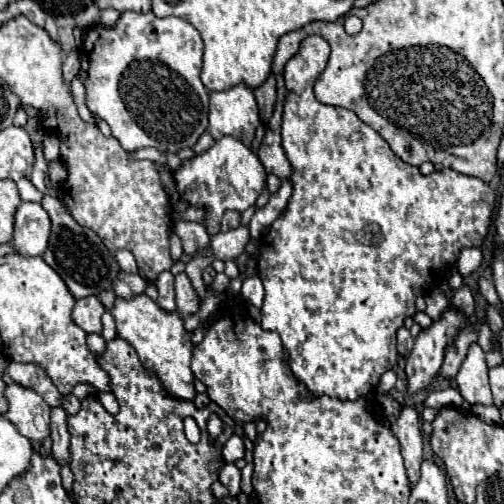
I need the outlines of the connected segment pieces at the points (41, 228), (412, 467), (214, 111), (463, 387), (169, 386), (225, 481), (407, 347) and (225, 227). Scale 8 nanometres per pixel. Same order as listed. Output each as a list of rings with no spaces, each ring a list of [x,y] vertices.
[[[21,202],[15,212],[11,244],[21,256],[41,256],[49,242],[51,220],[39,202]]]
[[[403,406],[397,416],[397,424],[393,424],[391,430],[401,442],[401,456],[405,460],[409,480],[411,484],[417,484],[419,468],[423,462],[423,436],[417,410],[411,406]]]
[[[237,84],[229,90],[211,92],[209,98],[209,134],[215,140],[235,136],[245,146],[251,146],[255,130],[261,124],[253,90],[247,84]]]
[[[473,342],[455,378],[461,396],[469,404],[485,404],[485,406],[493,404],[489,382],[487,382],[487,370],[489,368],[485,364],[485,352],[477,342]]]
[[[137,294],[133,298],[115,298],[111,314],[117,324],[117,338],[129,342],[129,346],[135,348],[143,368],[147,368],[159,378],[163,390],[175,400],[193,400],[195,378],[189,368],[193,346],[191,346],[191,334],[183,328],[183,320],[179,318],[179,314],[163,312],[145,294]]]
[[[225,464],[223,468],[219,468],[217,470],[217,478],[229,490],[229,496],[231,498],[237,498],[241,494],[241,488],[239,488],[241,472],[235,468],[235,464]]]
[[[401,328],[399,332],[397,332],[397,350],[399,350],[399,354],[401,356],[409,356],[411,354],[411,350],[413,350],[413,336],[409,334],[409,330],[407,328]]]
[[[225,212],[223,220],[221,220],[221,232],[229,232],[233,228],[239,228],[241,226],[241,214],[239,212]]]

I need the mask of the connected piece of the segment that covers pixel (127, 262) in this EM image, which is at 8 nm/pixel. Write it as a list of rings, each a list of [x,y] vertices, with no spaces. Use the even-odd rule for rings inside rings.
[[[115,250],[113,256],[115,256],[115,260],[117,260],[117,264],[119,264],[119,268],[123,272],[137,274],[137,264],[135,264],[135,258],[133,258],[133,254],[129,250]]]

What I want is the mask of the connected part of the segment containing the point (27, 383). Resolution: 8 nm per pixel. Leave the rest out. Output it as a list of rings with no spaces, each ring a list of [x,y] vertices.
[[[9,362],[7,372],[17,384],[35,390],[49,406],[61,402],[61,394],[57,392],[57,388],[53,386],[51,378],[47,376],[47,372],[39,364],[35,364],[35,362],[27,362],[27,364]]]

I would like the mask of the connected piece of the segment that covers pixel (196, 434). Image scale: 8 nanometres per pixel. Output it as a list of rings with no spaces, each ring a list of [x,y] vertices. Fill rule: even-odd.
[[[185,418],[184,428],[185,428],[186,438],[191,443],[196,444],[197,442],[199,442],[200,437],[201,437],[201,432],[195,420],[193,420],[193,418]]]

